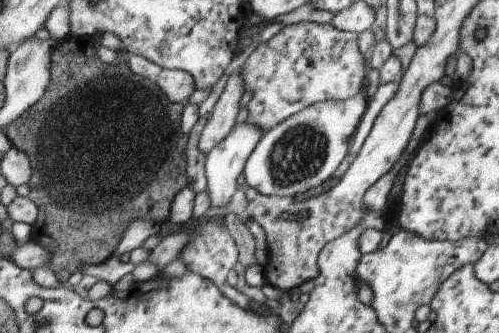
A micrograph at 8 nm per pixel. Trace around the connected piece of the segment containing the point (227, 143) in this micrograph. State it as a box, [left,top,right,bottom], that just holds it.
[205,121,262,206]

